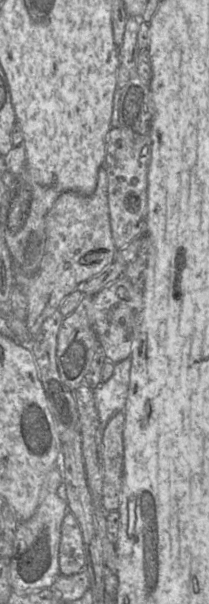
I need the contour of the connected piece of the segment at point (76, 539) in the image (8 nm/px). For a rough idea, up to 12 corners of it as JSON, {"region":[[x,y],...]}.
{"region":[[76,517],[61,525],[61,575],[85,570],[87,554]]}

